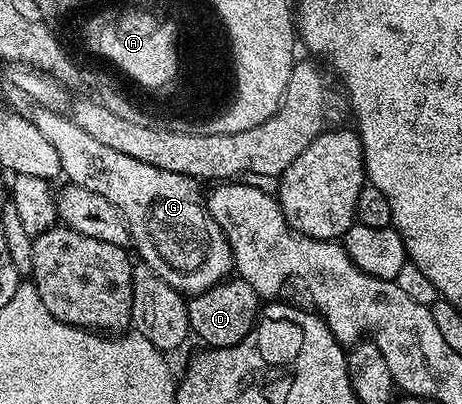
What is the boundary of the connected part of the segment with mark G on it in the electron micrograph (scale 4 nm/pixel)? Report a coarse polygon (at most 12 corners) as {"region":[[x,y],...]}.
{"region":[[65,112],[33,121],[73,184],[104,195],[133,252],[183,295],[231,276],[191,178],[104,147]]}

